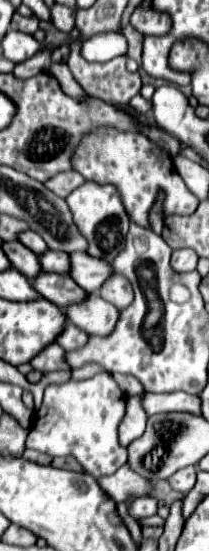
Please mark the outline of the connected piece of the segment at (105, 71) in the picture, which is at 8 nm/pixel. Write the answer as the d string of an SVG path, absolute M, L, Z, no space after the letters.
M75 41L71 43L71 55L67 59L67 65L73 73L73 77L77 79L77 83L91 95L91 97L97 97L101 101L107 101L107 103L129 103L131 97L135 97L141 89L141 77L139 73L129 73L125 63L127 63L127 57L115 57L111 59L109 63L87 63L81 55L79 55L79 45L81 41Z

